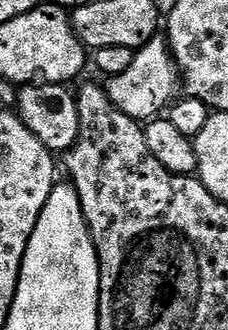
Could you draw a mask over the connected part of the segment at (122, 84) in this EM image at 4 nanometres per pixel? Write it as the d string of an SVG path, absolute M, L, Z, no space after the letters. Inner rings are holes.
M158 35L149 40L142 49L136 50L131 59L131 67L108 78L107 88L111 103L115 103L115 107L119 107L119 111L123 111L123 115L131 119L148 123L164 114L179 93L177 64L173 62L168 40Z

